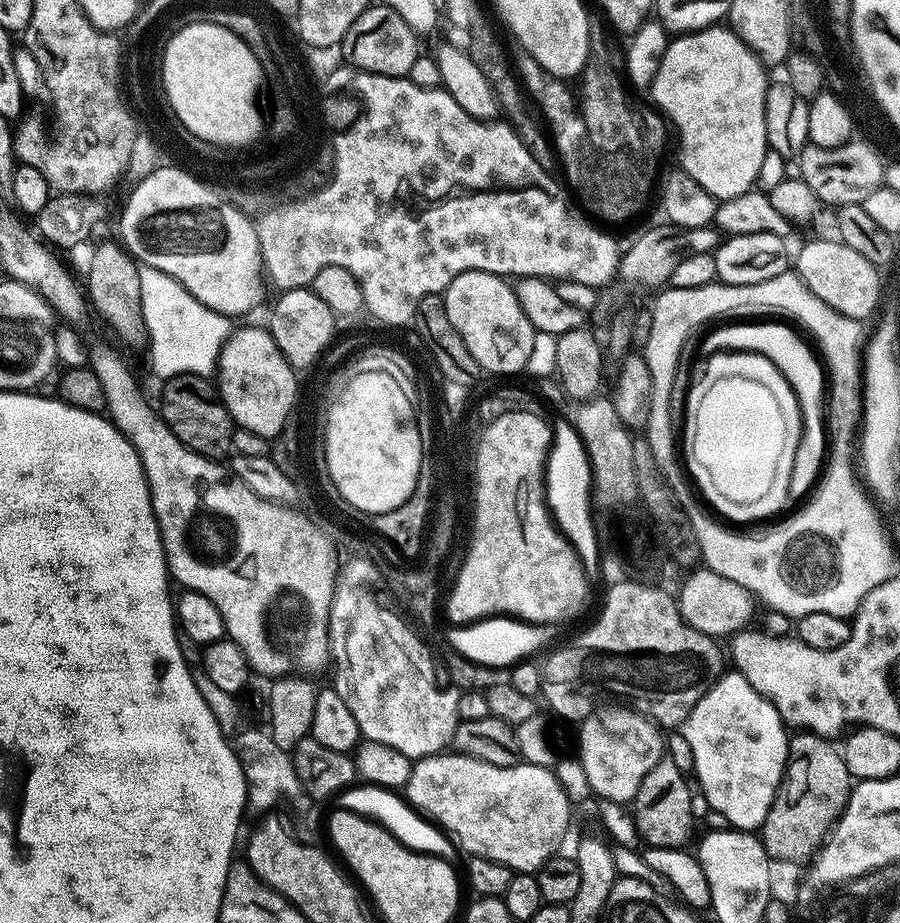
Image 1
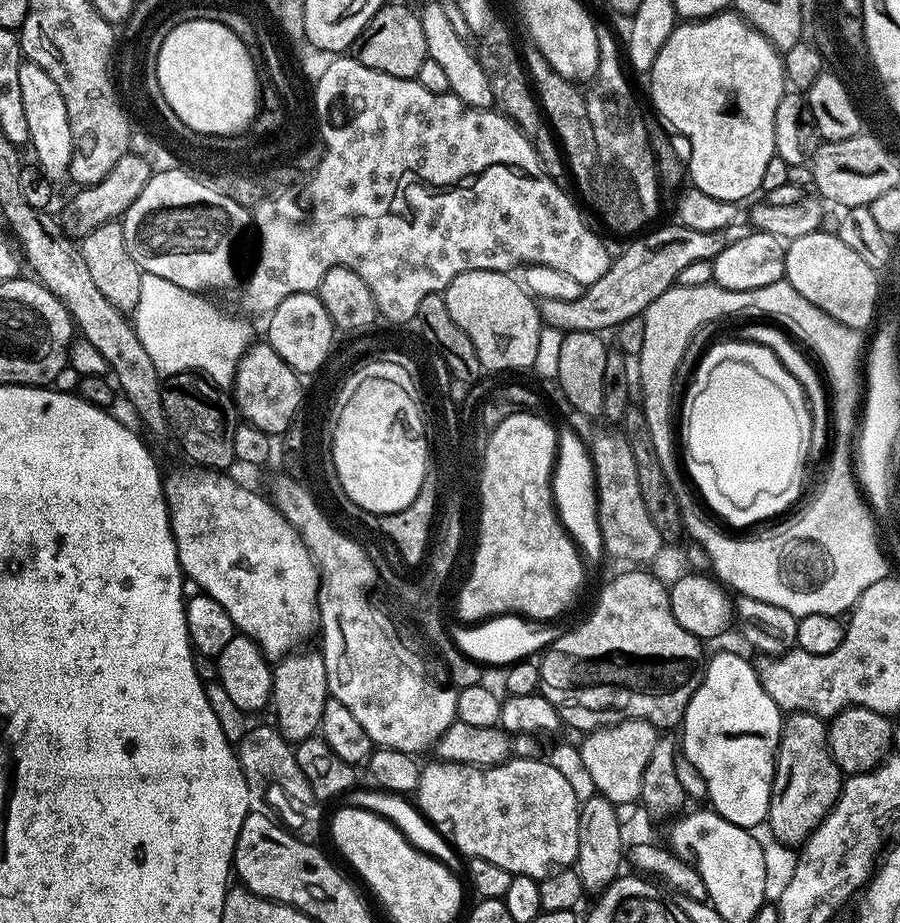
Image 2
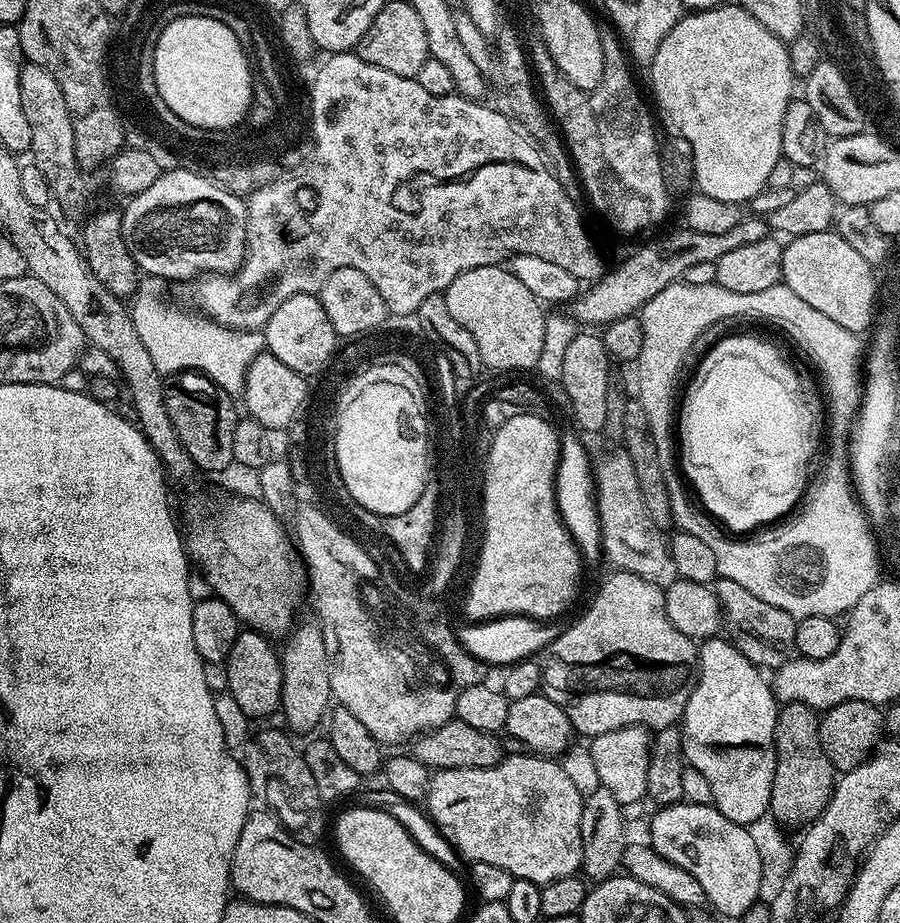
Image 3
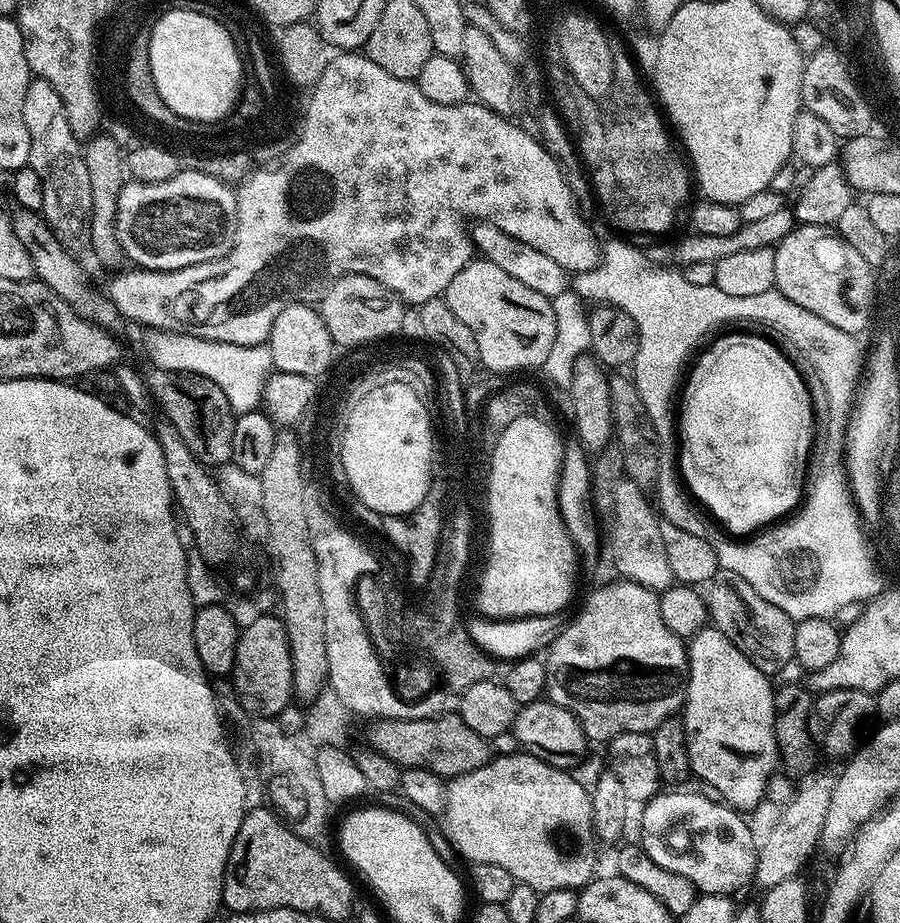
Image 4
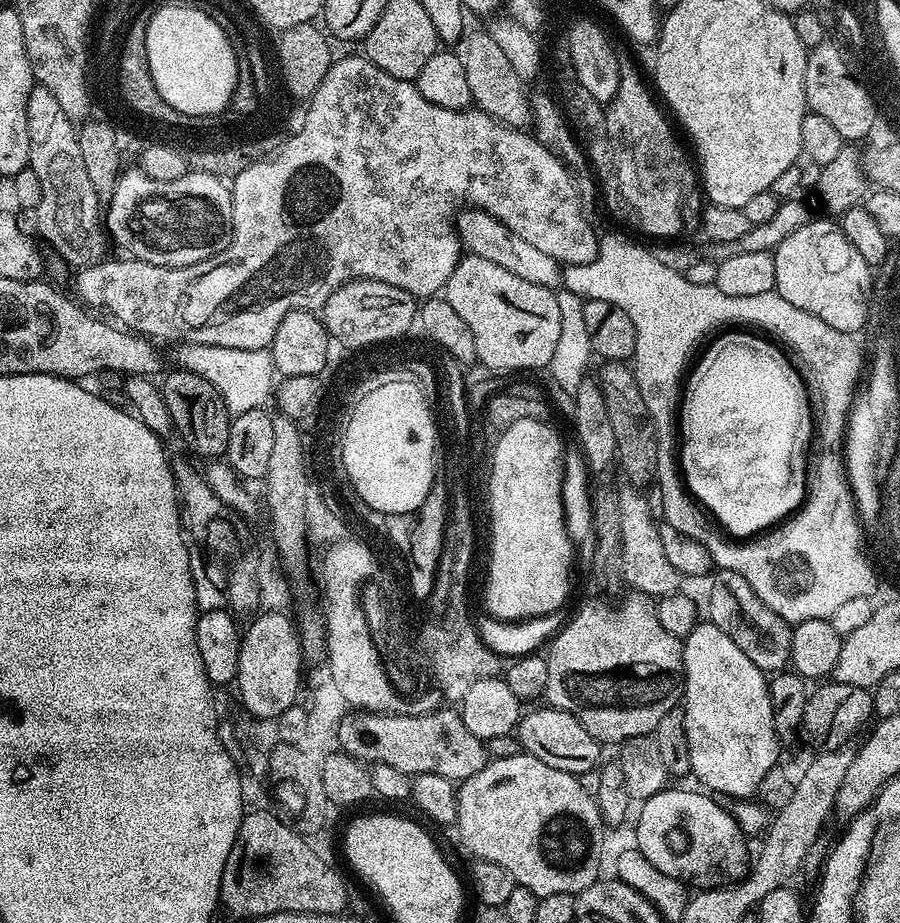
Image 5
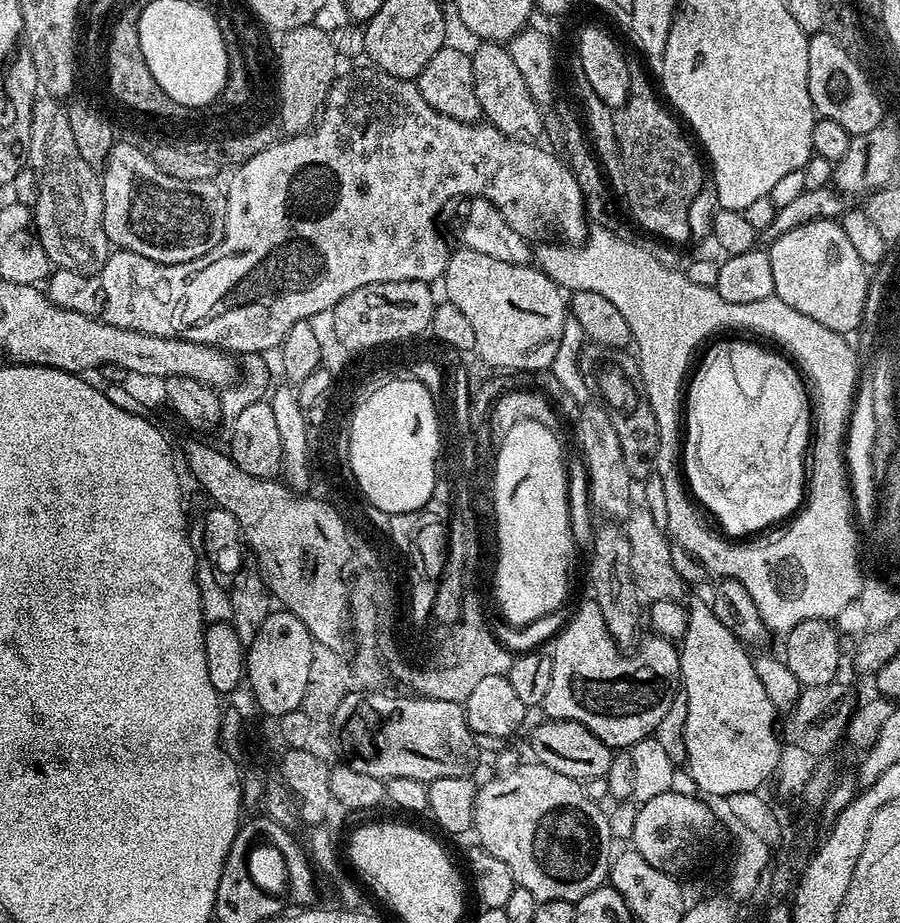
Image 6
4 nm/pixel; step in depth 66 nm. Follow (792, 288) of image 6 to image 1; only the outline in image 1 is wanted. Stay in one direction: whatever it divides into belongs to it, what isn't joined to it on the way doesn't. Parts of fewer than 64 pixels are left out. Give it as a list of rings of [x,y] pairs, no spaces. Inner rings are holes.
[[[839,239],[812,240],[800,253],[794,256],[794,271],[806,282],[826,306],[846,314],[846,318],[867,321],[867,316],[881,307],[882,276],[877,265],[871,264],[858,250],[841,244]]]

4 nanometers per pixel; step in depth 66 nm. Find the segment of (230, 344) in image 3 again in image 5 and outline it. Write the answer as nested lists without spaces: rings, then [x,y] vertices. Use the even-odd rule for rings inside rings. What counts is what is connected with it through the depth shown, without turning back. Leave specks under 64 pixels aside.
[[[181,343],[176,352],[176,360],[185,372],[193,372],[209,380],[220,391],[229,412],[233,416],[246,414],[246,410],[261,408],[271,397],[276,378],[275,364],[269,349],[238,350],[223,348],[213,344]]]

